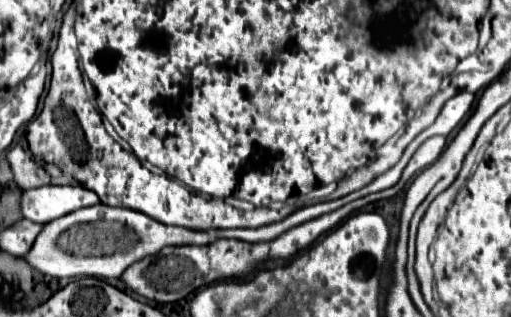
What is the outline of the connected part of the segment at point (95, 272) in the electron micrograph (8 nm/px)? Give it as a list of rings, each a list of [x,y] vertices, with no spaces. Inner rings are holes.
[[[463,91],[463,93],[457,93],[455,97],[451,97],[439,117],[435,119],[435,123],[431,127],[427,127],[425,131],[421,131],[411,143],[409,147],[405,149],[401,161],[387,169],[385,173],[377,175],[369,185],[341,197],[341,199],[335,199],[335,201],[325,201],[325,203],[317,203],[317,205],[309,205],[309,207],[303,207],[303,209],[297,209],[295,213],[291,213],[289,217],[285,217],[283,221],[277,221],[277,223],[271,223],[271,225],[263,225],[263,227],[257,227],[257,229],[207,229],[207,231],[193,231],[193,229],[187,229],[187,227],[177,227],[177,225],[163,225],[139,211],[133,211],[133,209],[123,209],[123,207],[107,207],[107,205],[93,205],[93,207],[85,207],[85,209],[79,209],[79,211],[73,211],[65,217],[59,217],[51,223],[47,223],[41,233],[37,235],[33,247],[29,249],[27,255],[23,255],[23,259],[37,271],[41,271],[43,275],[51,275],[55,279],[63,279],[63,277],[101,277],[101,279],[111,279],[111,277],[119,277],[131,263],[143,259],[143,255],[155,255],[155,251],[159,251],[161,247],[165,245],[187,245],[187,243],[197,243],[197,245],[203,245],[203,243],[213,243],[215,239],[243,239],[247,243],[259,243],[259,241],[267,241],[267,239],[275,239],[275,235],[281,235],[283,231],[291,229],[291,227],[297,227],[299,223],[305,223],[307,219],[317,219],[319,215],[325,215],[325,213],[331,213],[359,197],[365,197],[369,193],[375,193],[375,191],[383,191],[387,187],[393,187],[399,177],[401,177],[401,171],[405,169],[405,165],[409,163],[411,155],[417,151],[417,147],[433,137],[433,135],[443,135],[447,137],[463,119],[465,115],[471,111],[473,107],[473,101],[475,101],[475,95]],[[71,227],[79,227],[79,253],[63,253],[63,249],[57,245],[59,241],[59,235],[61,233],[69,233]]]

